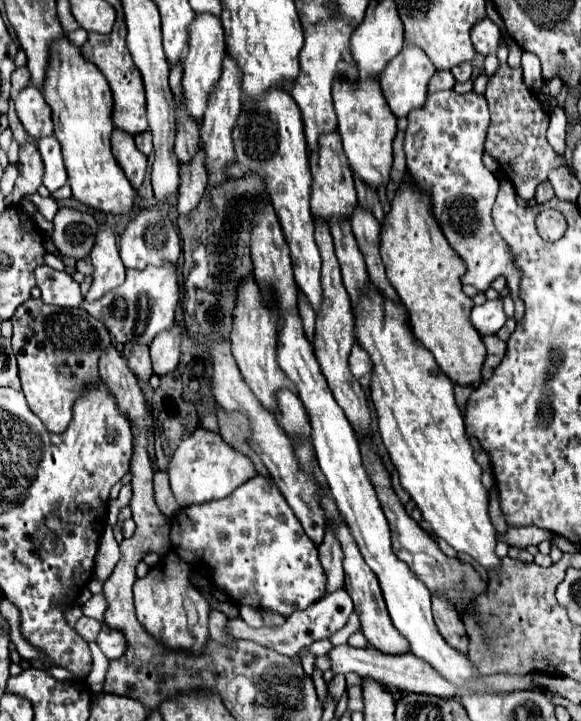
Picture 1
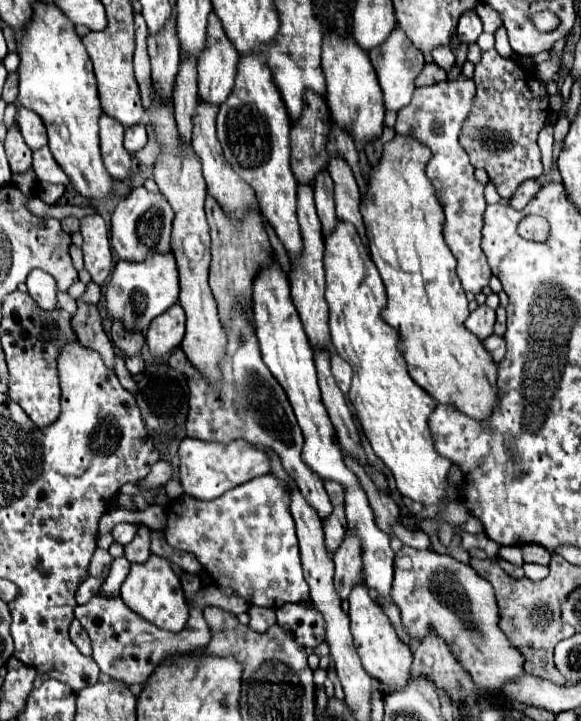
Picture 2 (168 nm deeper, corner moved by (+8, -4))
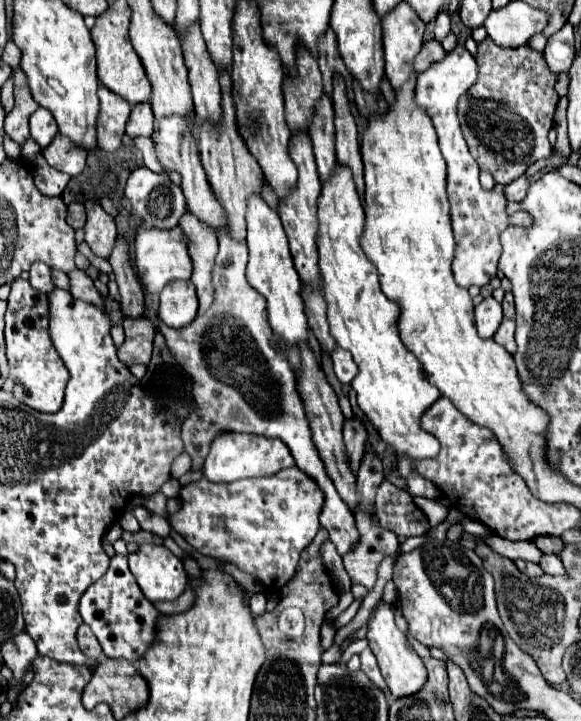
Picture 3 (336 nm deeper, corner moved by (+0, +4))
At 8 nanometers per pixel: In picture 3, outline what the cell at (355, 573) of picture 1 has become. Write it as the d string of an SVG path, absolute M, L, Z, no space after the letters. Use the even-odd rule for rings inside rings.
M381 604L375 612L375 616L371 618L369 622L369 632L367 632L367 638L369 638L369 646L379 662L379 668L381 668L381 674L387 682L387 688L389 692L393 694L393 698L401 698L401 696L411 696L411 694L417 694L419 688L425 686L427 682L427 670L423 666L423 660L419 658L419 654L413 650L413 646L409 644L407 636L395 626L395 620L393 620L393 612L391 612L391 606L387 604Z

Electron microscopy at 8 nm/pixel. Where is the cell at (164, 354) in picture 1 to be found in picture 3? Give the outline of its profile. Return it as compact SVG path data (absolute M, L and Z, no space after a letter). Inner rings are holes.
M173 280L161 292L159 316L171 328L183 328L197 316L197 294L191 280Z

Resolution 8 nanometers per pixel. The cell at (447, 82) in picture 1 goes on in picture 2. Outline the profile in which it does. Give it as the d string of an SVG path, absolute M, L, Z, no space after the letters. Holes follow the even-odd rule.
M431 62L431 64L425 64L425 68L423 68L423 72L417 76L415 84L417 84L419 88L423 88L423 86L439 84L439 82L443 82L443 80L447 80L445 70L441 70L435 62Z

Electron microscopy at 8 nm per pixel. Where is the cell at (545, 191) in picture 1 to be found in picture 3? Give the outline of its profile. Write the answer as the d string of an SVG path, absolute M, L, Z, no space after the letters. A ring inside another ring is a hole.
M521 176L519 180L513 180L511 184L507 184L505 190L503 190L503 194L505 194L505 198L509 202L521 202L525 198L525 194L527 194L527 188L529 188L527 178Z

